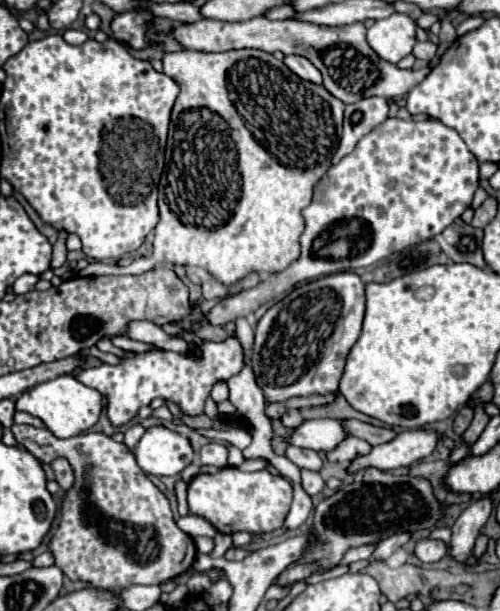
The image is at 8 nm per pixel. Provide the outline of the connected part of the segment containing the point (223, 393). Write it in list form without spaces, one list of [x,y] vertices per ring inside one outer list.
[[[217,381],[217,383],[213,385],[213,389],[211,389],[211,399],[213,399],[215,403],[221,403],[221,401],[227,399],[227,395],[229,395],[227,383],[225,383],[225,381]]]

